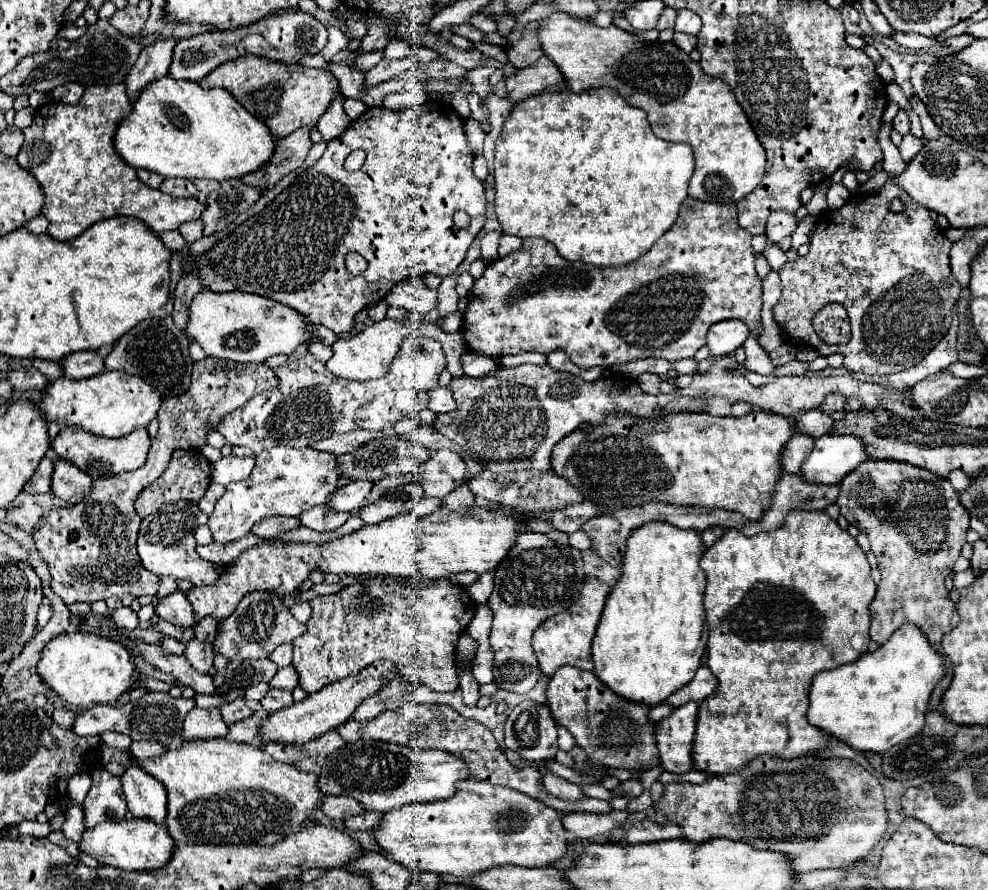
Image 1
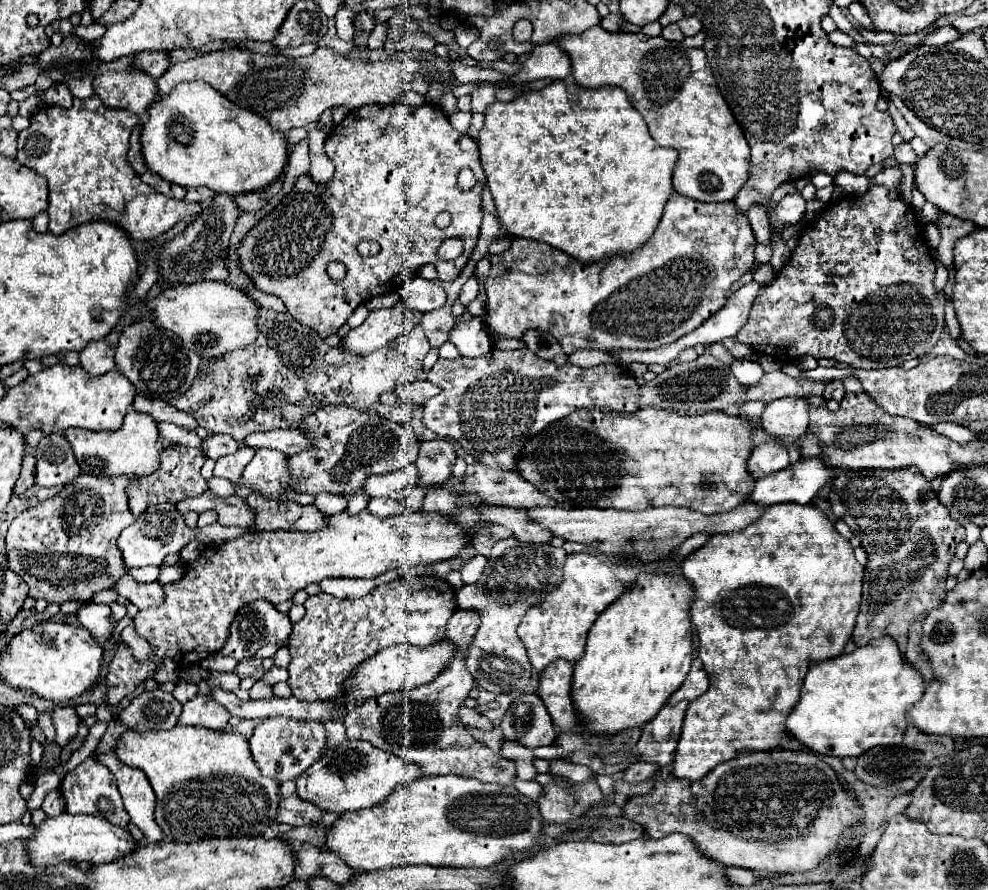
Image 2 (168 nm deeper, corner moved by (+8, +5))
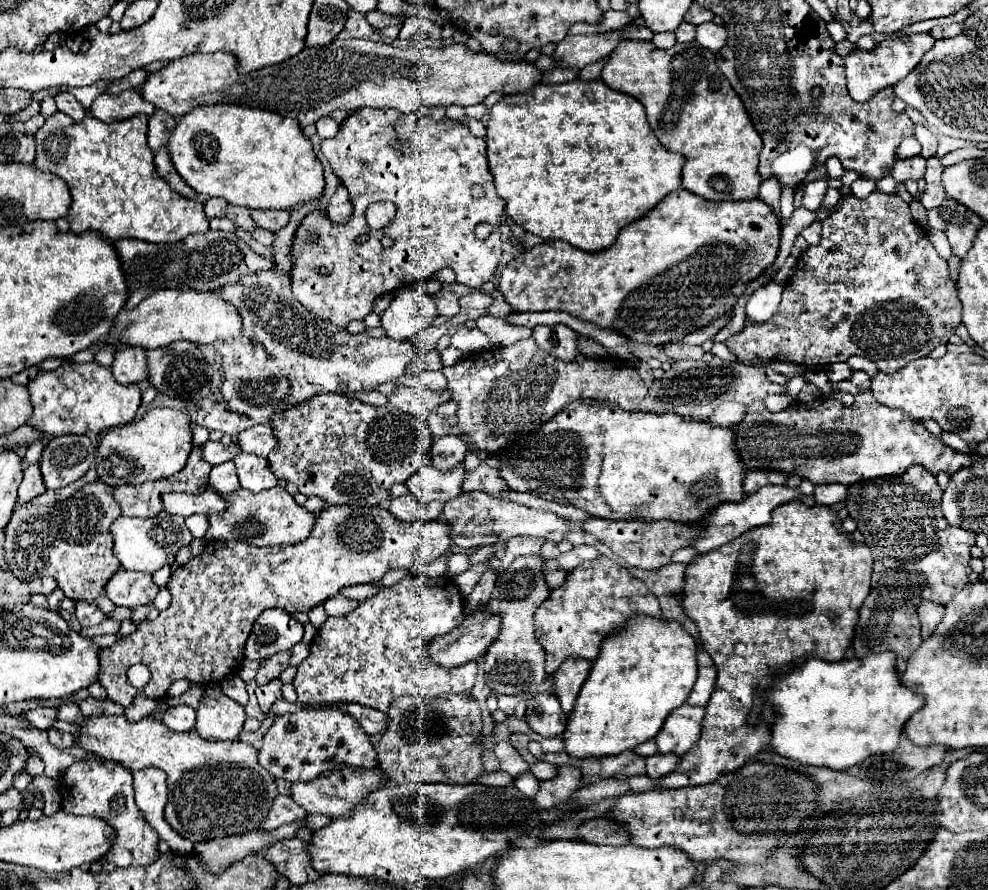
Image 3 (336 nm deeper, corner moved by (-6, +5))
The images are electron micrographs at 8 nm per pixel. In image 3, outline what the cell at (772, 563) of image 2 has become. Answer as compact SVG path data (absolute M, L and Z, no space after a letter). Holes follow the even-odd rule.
M802 500L776 506L768 526L748 530L732 542L720 546L720 550L700 554L688 564L682 610L690 620L694 620L702 646L716 664L718 680L706 706L700 740L684 756L680 756L680 762L672 774L658 780L660 788L672 790L712 784L718 776L738 770L760 750L768 748L768 724L748 726L744 720L752 708L760 678L778 676L780 672L784 674L810 656L828 662L842 660L854 636L858 610L870 594L870 574L870 548L854 542L852 536L842 530L842 522L832 508L818 504L806 506Z

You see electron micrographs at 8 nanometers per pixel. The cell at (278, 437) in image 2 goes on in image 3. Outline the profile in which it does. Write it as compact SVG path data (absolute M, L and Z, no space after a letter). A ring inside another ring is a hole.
M258 424L238 434L238 446L246 454L266 458L272 452L272 446L276 446L276 438L272 438L272 428L268 424Z

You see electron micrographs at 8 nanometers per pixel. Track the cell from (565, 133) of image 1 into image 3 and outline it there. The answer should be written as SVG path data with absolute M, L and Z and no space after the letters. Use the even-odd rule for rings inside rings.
M572 80L572 82L564 82L564 84L538 84L528 92L502 96L502 100L492 106L488 120L486 120L486 146L488 146L486 158L488 158L490 172L494 176L494 186L498 190L498 196L506 200L506 214L530 234L536 234L544 240L566 240L572 246L586 250L586 252L598 252L598 250L608 248L610 244L614 244L618 232L624 226L628 226L632 220L636 220L636 218L644 216L648 210L652 210L666 194L678 190L680 188L680 172L682 172L682 164L684 164L684 158L680 158L680 154L662 150L660 142L656 140L656 136L646 120L644 106L628 94L608 88L602 80L590 80L590 82Z

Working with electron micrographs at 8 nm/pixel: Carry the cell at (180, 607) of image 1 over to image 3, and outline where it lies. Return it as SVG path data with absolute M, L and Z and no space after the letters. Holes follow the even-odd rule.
M118 570L106 584L106 596L116 606L134 608L138 604L152 604L158 594L156 584L152 582L150 574L144 572L128 572Z

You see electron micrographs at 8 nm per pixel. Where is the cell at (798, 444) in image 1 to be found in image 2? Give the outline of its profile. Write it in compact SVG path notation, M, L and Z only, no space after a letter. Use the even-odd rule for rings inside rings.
M768 440L766 444L756 446L752 450L752 456L748 460L748 470L758 480L786 468L788 464L790 464L790 458L788 458L786 446L778 440Z

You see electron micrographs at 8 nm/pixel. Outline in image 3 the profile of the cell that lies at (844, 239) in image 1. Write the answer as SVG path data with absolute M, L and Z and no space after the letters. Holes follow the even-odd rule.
M874 190L868 198L860 200L856 196L842 196L838 202L838 208L824 218L822 222L822 240L818 246L810 246L796 262L796 272L790 278L790 282L784 288L784 296L782 302L776 310L776 314L768 320L768 322L746 322L744 328L730 336L726 340L728 350L738 358L740 364L758 364L758 362L772 362L772 360L788 360L788 362L796 362L802 366L826 366L826 364L834 364L834 362L846 362L850 356L862 356L868 358L872 362L876 362L878 370L884 374L892 374L898 372L900 368L904 368L908 362L918 360L928 356L938 344L946 344L948 338L954 334L956 326L960 324L962 318L962 304L956 296L956 284L950 280L950 270L944 258L938 256L938 252L934 250L932 242L928 240L926 232L912 220L910 216L910 206L900 198L900 196L892 196L892 194L882 194L878 190Z

